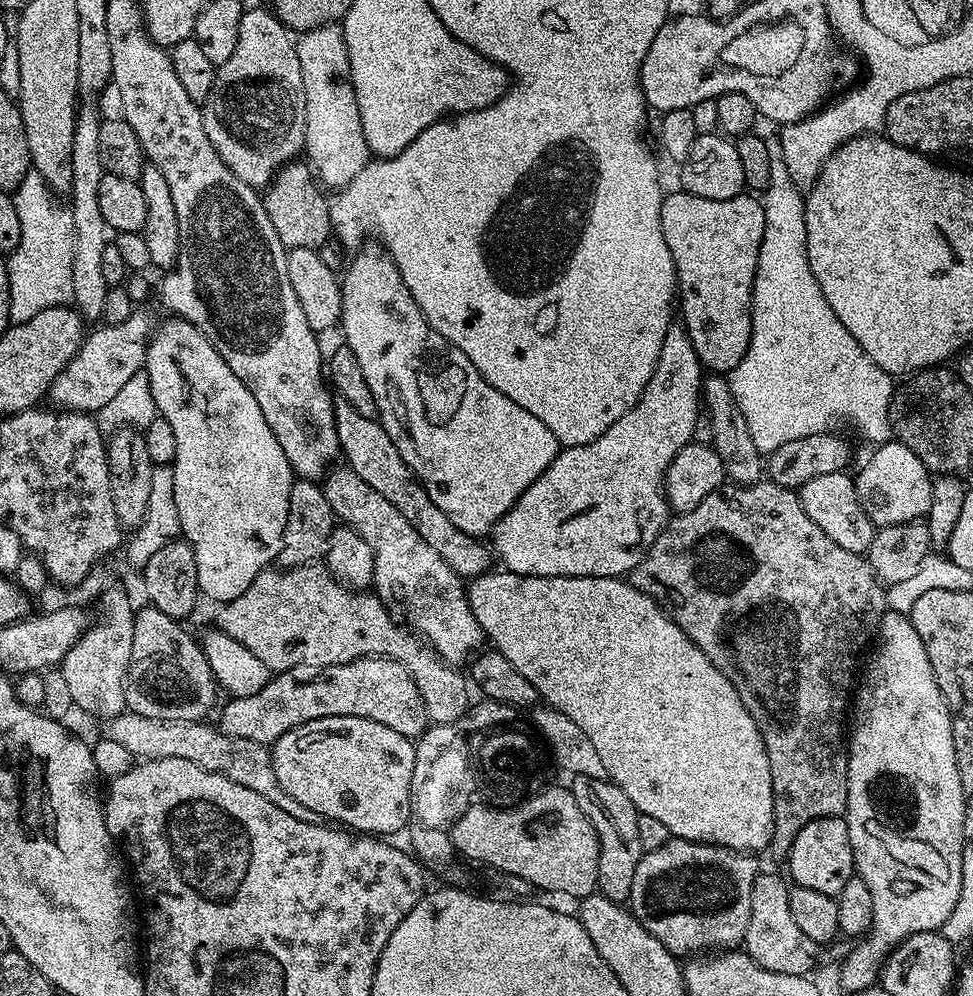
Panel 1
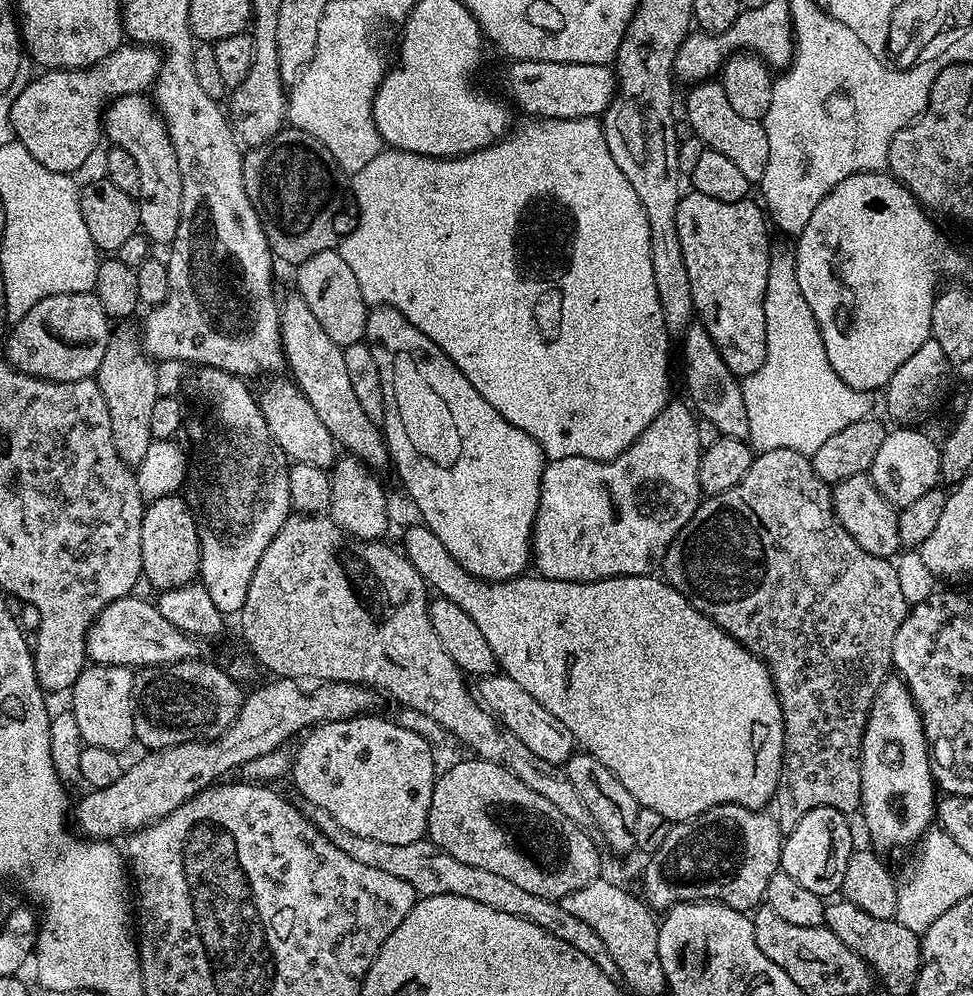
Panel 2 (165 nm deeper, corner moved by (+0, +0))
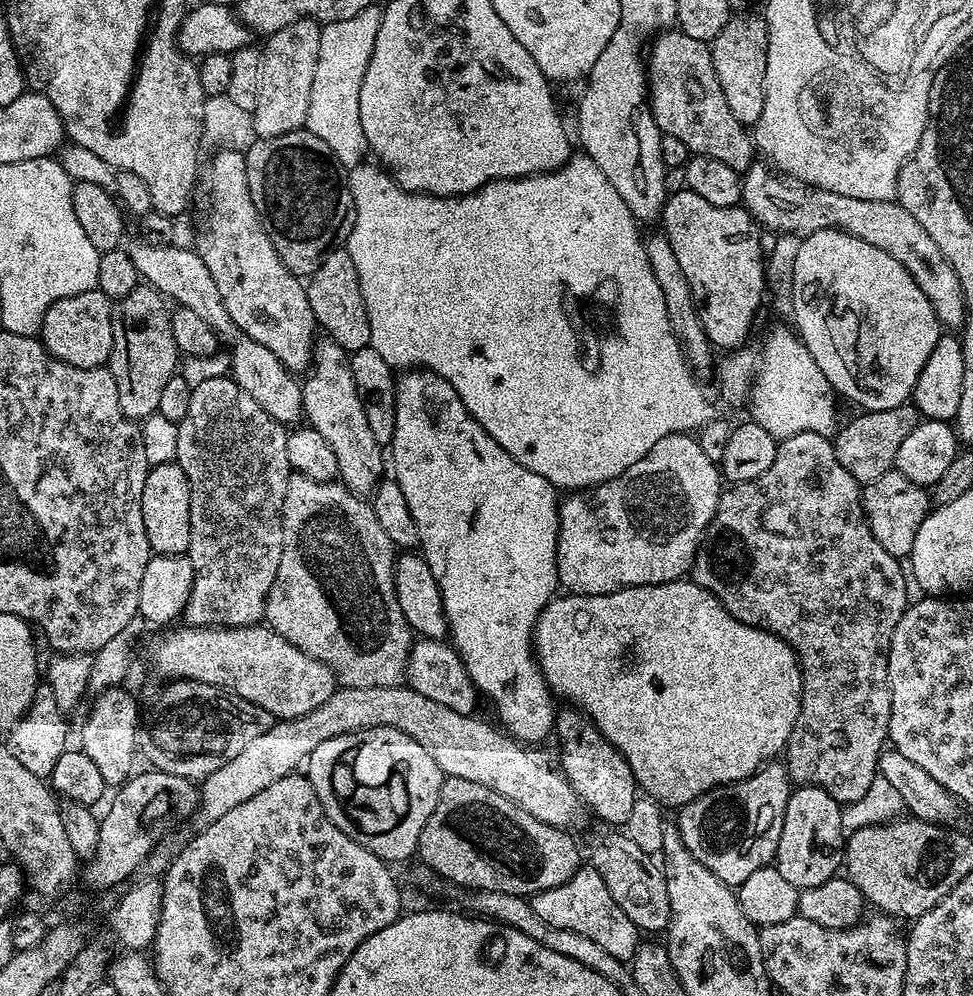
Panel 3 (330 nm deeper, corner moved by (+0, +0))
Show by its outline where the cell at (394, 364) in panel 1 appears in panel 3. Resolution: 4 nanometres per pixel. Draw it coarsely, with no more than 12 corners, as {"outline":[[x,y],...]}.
{"outline":[[446,378],[396,382],[390,468],[503,731],[556,723],[532,631],[558,489]]}

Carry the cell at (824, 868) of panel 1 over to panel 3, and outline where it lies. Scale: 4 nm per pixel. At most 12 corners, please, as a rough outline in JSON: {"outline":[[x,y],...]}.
{"outline":[[791,789],[774,866],[798,889],[844,864],[842,805]]}

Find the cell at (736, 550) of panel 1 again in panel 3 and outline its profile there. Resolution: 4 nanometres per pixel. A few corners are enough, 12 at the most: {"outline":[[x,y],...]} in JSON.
{"outline":[[828,436],[725,487],[690,576],[796,651],[788,779],[856,803],[910,601]]}

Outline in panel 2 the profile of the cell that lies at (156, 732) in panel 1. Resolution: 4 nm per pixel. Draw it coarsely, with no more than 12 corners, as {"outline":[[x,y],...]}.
{"outline":[[298,807],[338,850],[410,882],[542,926],[620,980],[602,938],[554,900],[466,866],[425,838],[393,846]]}

